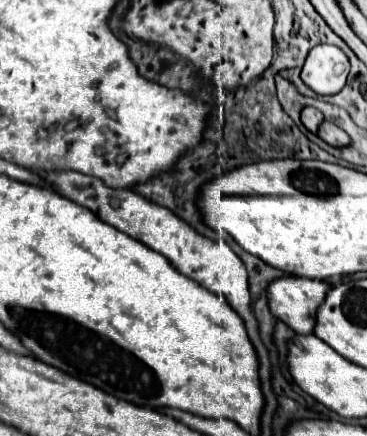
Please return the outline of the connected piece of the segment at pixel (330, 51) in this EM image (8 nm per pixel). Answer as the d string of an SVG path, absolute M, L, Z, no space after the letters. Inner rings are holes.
M316 45L302 67L302 81L318 95L338 93L346 85L350 61L334 45Z

